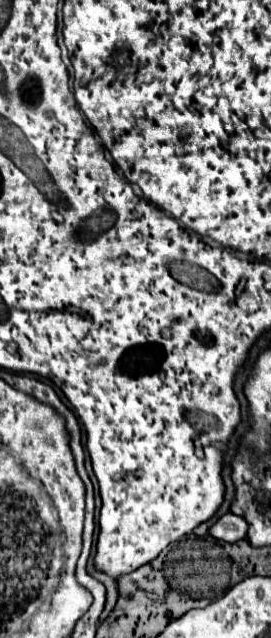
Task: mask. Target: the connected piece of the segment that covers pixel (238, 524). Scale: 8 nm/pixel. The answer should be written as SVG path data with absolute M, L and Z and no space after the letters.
M225 513L223 517L219 517L219 521L209 529L209 535L217 541L225 541L225 543L237 543L241 539L245 539L247 535L247 521L243 521L243 517L233 515L233 513Z

